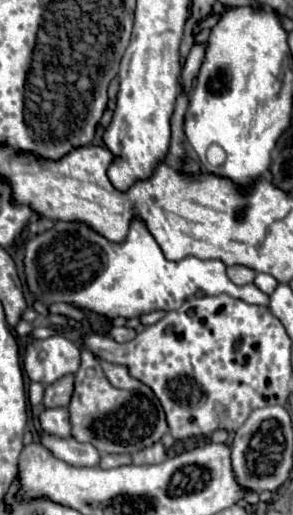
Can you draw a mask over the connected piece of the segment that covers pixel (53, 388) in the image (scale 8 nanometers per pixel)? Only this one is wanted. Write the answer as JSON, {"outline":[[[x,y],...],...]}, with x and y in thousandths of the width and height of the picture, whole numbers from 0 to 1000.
{"outline":[[[222,728],[222,732],[195,736],[188,744],[154,751],[147,786],[154,790],[174,790],[174,786],[229,790],[229,779],[242,775],[242,755],[249,755],[249,728]]]}

